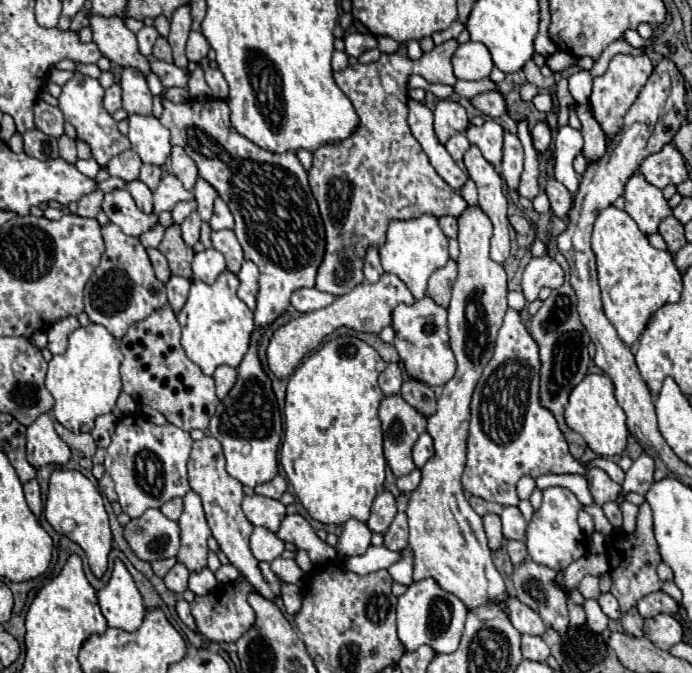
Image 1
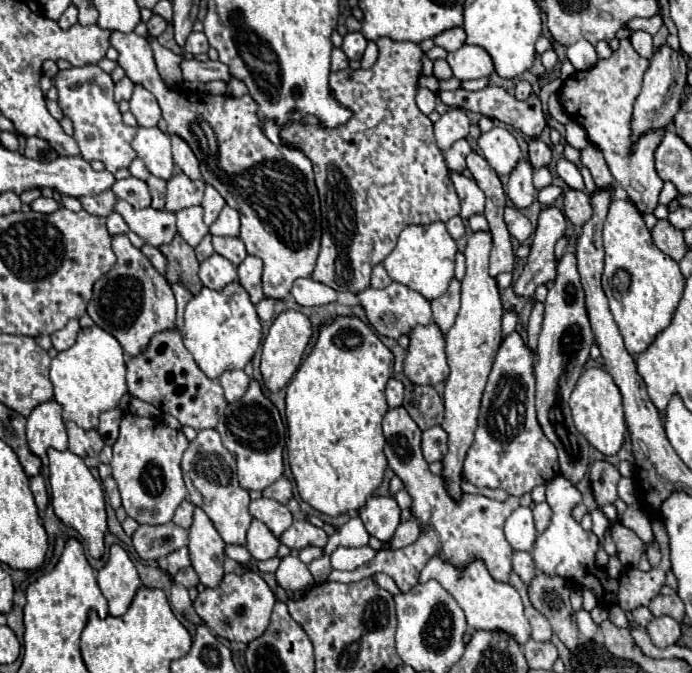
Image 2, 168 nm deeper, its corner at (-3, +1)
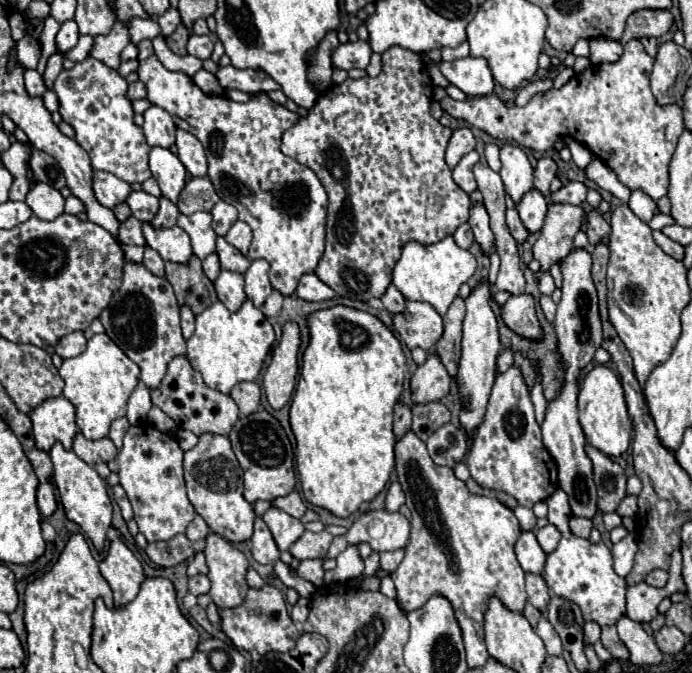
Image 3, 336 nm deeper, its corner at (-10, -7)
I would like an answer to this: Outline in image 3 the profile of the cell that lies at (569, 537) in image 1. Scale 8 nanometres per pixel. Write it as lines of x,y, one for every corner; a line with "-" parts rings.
560,488
546,500
546,504
548,504
548,522
560,530
562,538
554,554
546,558
546,568
542,578
556,596
578,604
586,622
592,620
600,626
616,624
626,612
626,582
614,572
610,550
602,542
590,544
588,540
578,538
570,532
568,520
572,516
572,510
568,506
568,496

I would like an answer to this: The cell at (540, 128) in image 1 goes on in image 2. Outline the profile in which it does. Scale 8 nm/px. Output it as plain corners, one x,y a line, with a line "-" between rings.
533,138
529,142
529,162
533,168
541,168
541,166
547,166
551,162
551,150
543,140

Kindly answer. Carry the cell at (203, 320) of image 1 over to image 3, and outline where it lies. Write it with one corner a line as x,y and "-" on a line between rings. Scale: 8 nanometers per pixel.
246,300
238,312
228,312
222,302
216,302
196,316
196,332
188,340
186,358
210,388
230,394
238,382
258,378
272,344
274,328
250,300

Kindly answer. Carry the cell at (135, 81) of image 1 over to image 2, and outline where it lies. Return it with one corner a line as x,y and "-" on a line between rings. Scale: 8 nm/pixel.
135,84
129,106
131,106
129,110
137,118
139,126
157,126
157,120
161,118
159,104
157,104
155,96
149,90
145,90
141,84

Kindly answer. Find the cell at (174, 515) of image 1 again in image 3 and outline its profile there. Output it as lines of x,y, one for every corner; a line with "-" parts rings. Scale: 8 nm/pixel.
194,516
194,520
188,524
186,536
188,536
192,542
200,542
200,540
204,540
208,534
210,534
210,528
208,528
208,524
204,522
204,518
202,518
202,516

